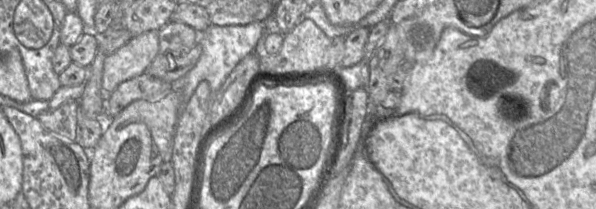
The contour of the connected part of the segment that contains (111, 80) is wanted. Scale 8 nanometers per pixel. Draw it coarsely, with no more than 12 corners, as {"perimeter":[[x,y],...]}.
{"perimeter":[[158,31],[133,37],[106,56],[102,89],[145,73]]}

